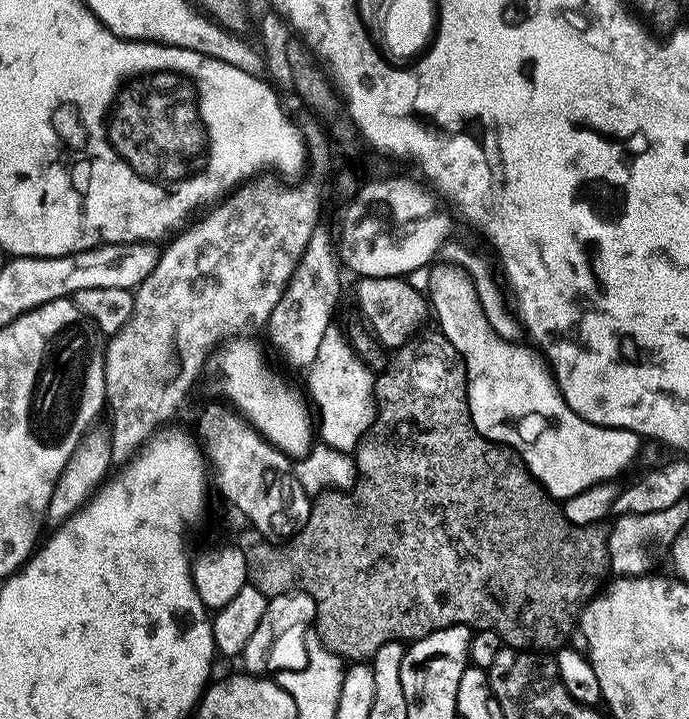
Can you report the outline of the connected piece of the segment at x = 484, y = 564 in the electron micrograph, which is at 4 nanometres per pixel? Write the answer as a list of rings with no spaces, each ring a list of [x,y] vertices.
[[[439,330],[423,332],[424,331],[421,331],[419,334],[408,338],[403,345],[395,349],[395,351],[391,353],[384,372],[379,373],[379,375],[375,377],[376,420],[369,427],[368,432],[361,438],[360,443],[354,451],[354,459],[358,473],[356,483],[352,488],[344,491],[327,490],[317,495],[315,499],[311,501],[313,502],[312,513],[309,514],[308,521],[302,524],[299,531],[291,538],[285,539],[283,542],[260,542],[264,544],[247,545],[244,557],[248,563],[248,578],[251,587],[269,598],[280,596],[284,592],[294,592],[297,590],[305,592],[310,598],[314,598],[314,602],[316,603],[316,619],[314,624],[320,633],[320,640],[334,655],[348,662],[371,661],[372,655],[382,646],[386,646],[386,642],[390,642],[391,640],[398,640],[401,642],[419,640],[422,636],[429,636],[434,630],[442,630],[443,628],[449,628],[455,624],[492,628],[500,635],[501,641],[510,648],[519,648],[521,650],[559,650],[569,643],[572,632],[578,628],[578,621],[581,612],[584,610],[584,605],[587,604],[597,592],[601,591],[602,585],[605,583],[604,575],[609,575],[610,569],[607,550],[609,529],[605,527],[603,523],[575,525],[574,522],[568,521],[563,514],[561,505],[553,500],[552,497],[545,492],[544,487],[529,474],[526,465],[520,461],[519,456],[517,456],[511,448],[505,448],[502,444],[496,444],[493,440],[488,440],[482,434],[476,432],[474,422],[470,418],[470,406],[468,405],[468,371],[464,365],[464,359],[461,358],[458,354],[458,350],[454,348],[452,343],[444,337],[443,332]]]

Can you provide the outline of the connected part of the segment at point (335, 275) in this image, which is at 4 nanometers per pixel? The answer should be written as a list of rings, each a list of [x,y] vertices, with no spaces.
[[[317,230],[266,325],[266,333],[272,339],[273,346],[284,355],[286,363],[307,370],[314,362],[318,344],[333,323],[332,311],[340,300],[340,268],[342,264],[334,253],[334,240],[332,244],[324,230]]]

